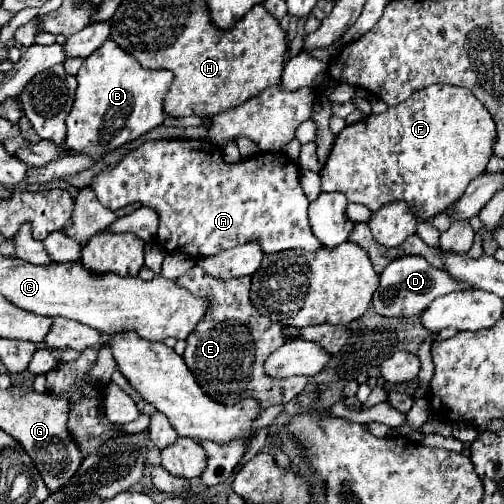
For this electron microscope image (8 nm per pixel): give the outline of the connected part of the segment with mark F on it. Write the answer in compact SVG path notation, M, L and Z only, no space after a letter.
M432 84L384 114L370 114L346 126L320 172L322 190L342 192L348 202L364 204L368 210L404 200L414 216L430 220L446 212L466 186L484 174L494 142L494 120L468 88Z

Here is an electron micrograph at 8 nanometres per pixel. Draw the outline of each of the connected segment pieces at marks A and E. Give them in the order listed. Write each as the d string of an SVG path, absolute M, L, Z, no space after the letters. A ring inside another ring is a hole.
M150 140L130 152L116 168L104 170L92 182L92 190L98 200L114 212L134 202L156 210L160 218L156 242L166 252L182 252L192 258L204 258L248 242L258 242L266 254L288 248L312 252L322 246L308 224L310 202L300 186L300 168L282 152L260 152L252 158L240 158L236 164L228 164L222 158L222 150L216 148L216 144L208 144L208 140Z
M200 266L190 268L176 280L182 288L188 288L196 296L204 296L210 300L208 312L204 320L196 326L196 330L186 338L184 362L194 374L200 388L214 400L226 406L234 406L240 400L254 398L260 408L270 408L274 404L290 402L308 382L306 376L294 376L286 380L272 380L264 372L264 360L270 352L284 344L282 326L258 314L252 306L250 294L250 278L232 278L232 280L216 280L208 276Z

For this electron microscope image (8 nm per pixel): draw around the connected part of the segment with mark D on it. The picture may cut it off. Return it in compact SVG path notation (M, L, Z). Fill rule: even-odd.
M402 256L400 260L394 260L392 264L388 264L384 268L384 272L380 274L380 286L374 294L372 308L380 316L400 316L400 318L418 316L420 312L424 312L428 308L428 304L434 298L446 296L446 294L458 292L458 290L470 290L470 288L466 284L460 284L458 280L452 280L452 276L448 276L448 272L432 268L422 256Z

